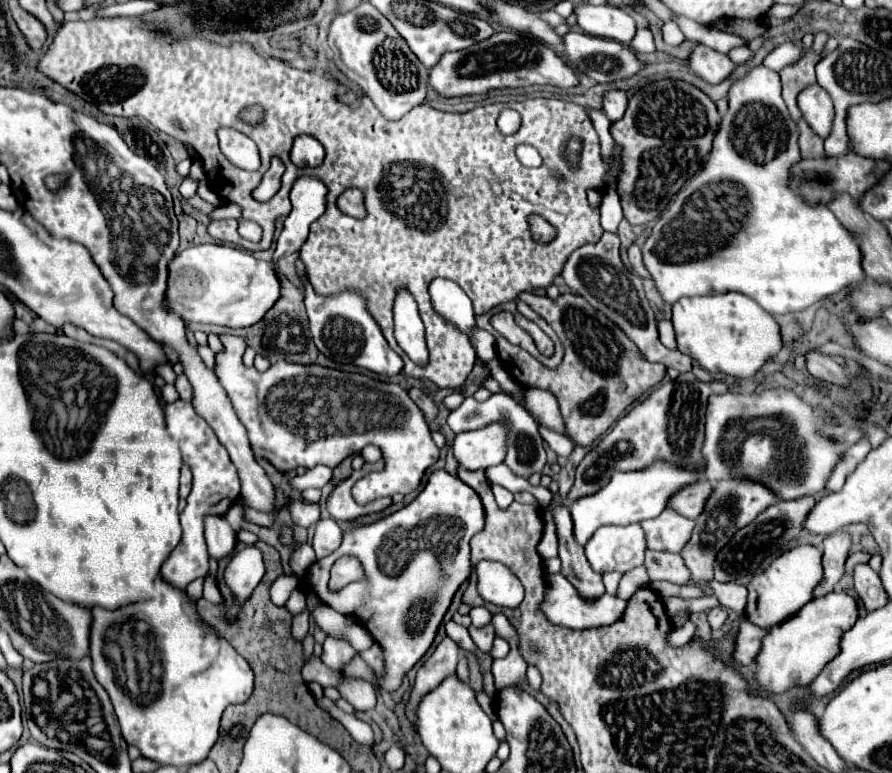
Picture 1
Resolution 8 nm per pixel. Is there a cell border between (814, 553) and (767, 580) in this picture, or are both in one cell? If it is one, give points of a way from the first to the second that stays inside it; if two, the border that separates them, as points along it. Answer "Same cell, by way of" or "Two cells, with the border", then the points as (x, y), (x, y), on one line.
Same cell, by way of (768, 587)

